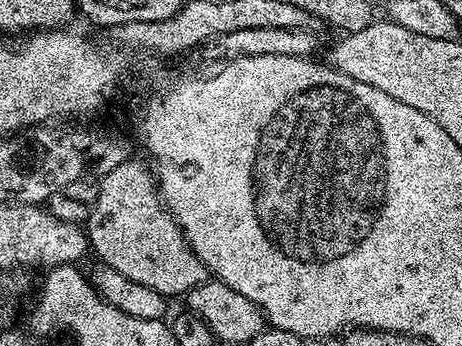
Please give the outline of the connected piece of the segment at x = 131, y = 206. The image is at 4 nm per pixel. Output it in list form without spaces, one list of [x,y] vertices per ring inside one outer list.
[[[137,159],[125,161],[119,167],[115,167],[115,171],[111,171],[105,177],[100,178],[97,186],[97,198],[95,199],[95,211],[91,211],[87,222],[87,236],[89,238],[89,248],[95,254],[96,260],[102,265],[109,265],[115,271],[119,271],[119,275],[123,275],[127,279],[135,279],[135,283],[143,283],[143,287],[151,287],[151,291],[159,291],[167,299],[173,299],[180,295],[187,295],[195,288],[196,285],[201,285],[207,279],[207,270],[205,264],[195,255],[195,251],[185,241],[183,231],[177,225],[176,219],[169,214],[169,210],[165,208],[161,199],[161,190],[157,187],[156,176],[148,164],[140,165]]]

